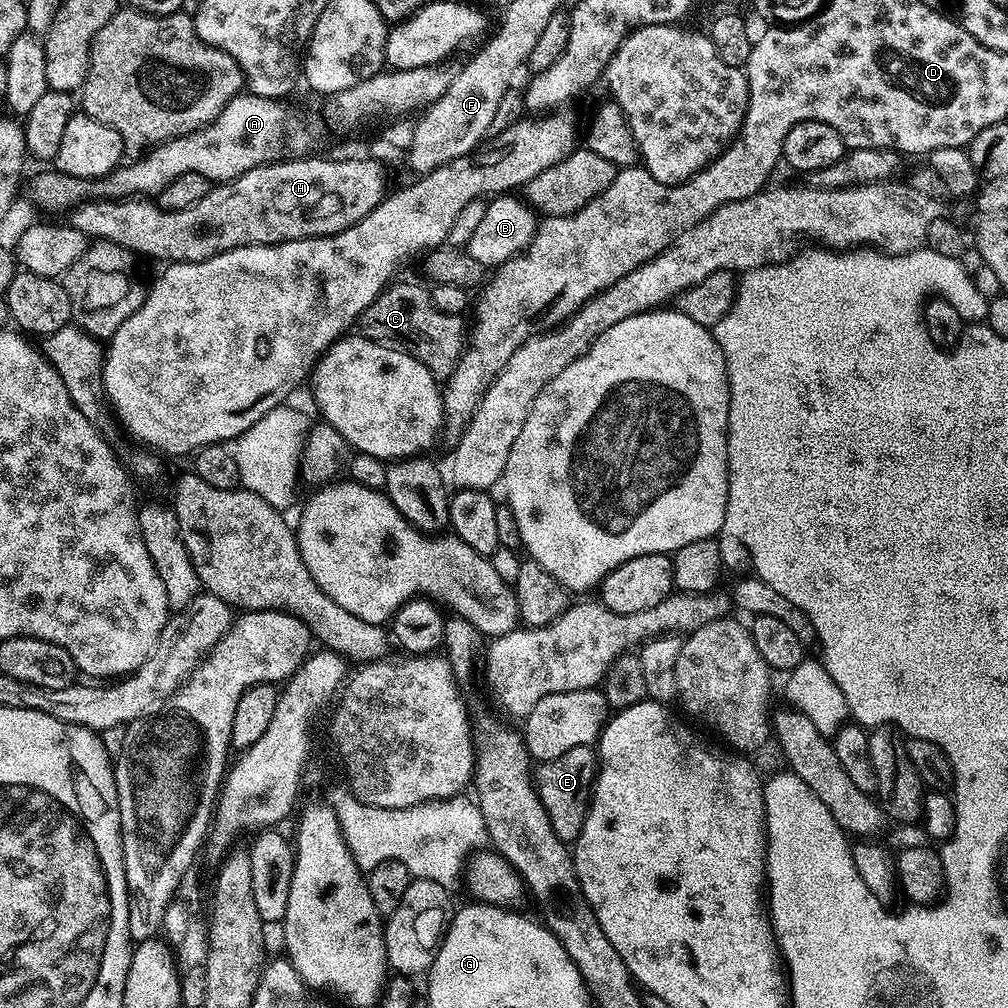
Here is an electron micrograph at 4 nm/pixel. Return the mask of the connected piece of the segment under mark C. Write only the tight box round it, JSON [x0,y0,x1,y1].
[359,284,466,381]

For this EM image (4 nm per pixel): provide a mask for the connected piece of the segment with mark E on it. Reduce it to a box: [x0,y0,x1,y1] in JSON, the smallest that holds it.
[535,744,598,842]

